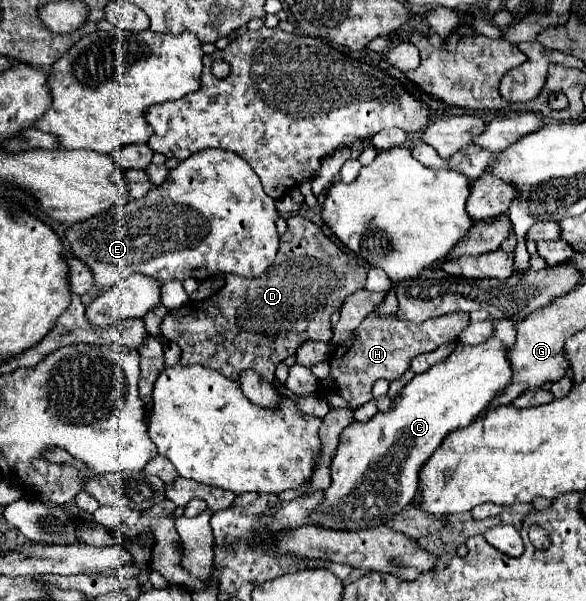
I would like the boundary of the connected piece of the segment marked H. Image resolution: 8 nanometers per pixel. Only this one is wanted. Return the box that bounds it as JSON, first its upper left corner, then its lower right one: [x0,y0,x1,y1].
[319,313,469,409]

